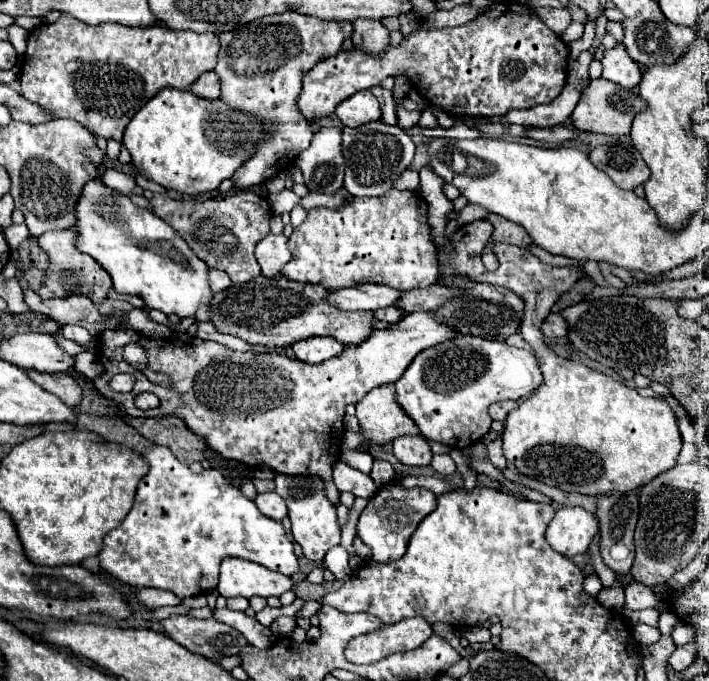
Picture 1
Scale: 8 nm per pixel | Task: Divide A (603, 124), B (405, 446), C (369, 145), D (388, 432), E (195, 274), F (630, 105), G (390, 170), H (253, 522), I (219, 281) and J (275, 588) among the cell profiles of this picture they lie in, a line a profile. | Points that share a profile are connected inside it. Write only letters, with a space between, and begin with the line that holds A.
A F
B
C G
D
E
H
I
J

